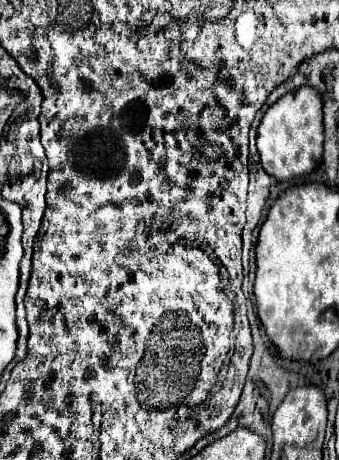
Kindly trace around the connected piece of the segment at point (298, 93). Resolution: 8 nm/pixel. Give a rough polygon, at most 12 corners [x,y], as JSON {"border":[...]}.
{"border":[[281,96],[257,130],[261,166],[279,182],[323,156],[323,100]]}

